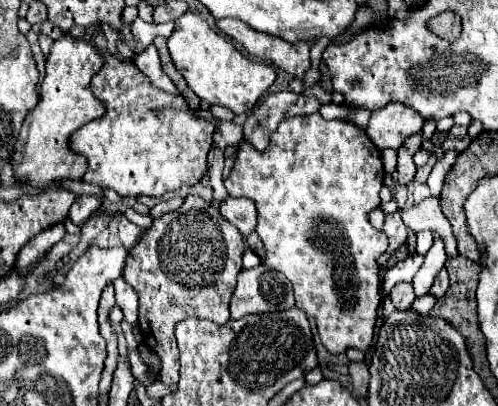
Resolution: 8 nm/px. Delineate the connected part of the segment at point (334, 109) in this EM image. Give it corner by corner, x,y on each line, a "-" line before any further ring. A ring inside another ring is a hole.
327,103
327,105
321,105
319,113
323,119
347,119
349,121
349,107
347,105

